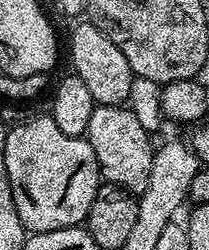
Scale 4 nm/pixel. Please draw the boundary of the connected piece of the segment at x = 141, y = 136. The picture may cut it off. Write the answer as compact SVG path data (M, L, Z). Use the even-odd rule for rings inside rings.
M96 105L93 109L93 117L89 117L89 129L85 138L89 141L89 145L97 157L100 176L106 182L112 183L115 187L123 187L136 197L143 194L145 185L149 185L149 169L153 169L153 157L156 148L151 147L152 136L141 127L140 122L137 121L137 117L134 116L129 106Z

